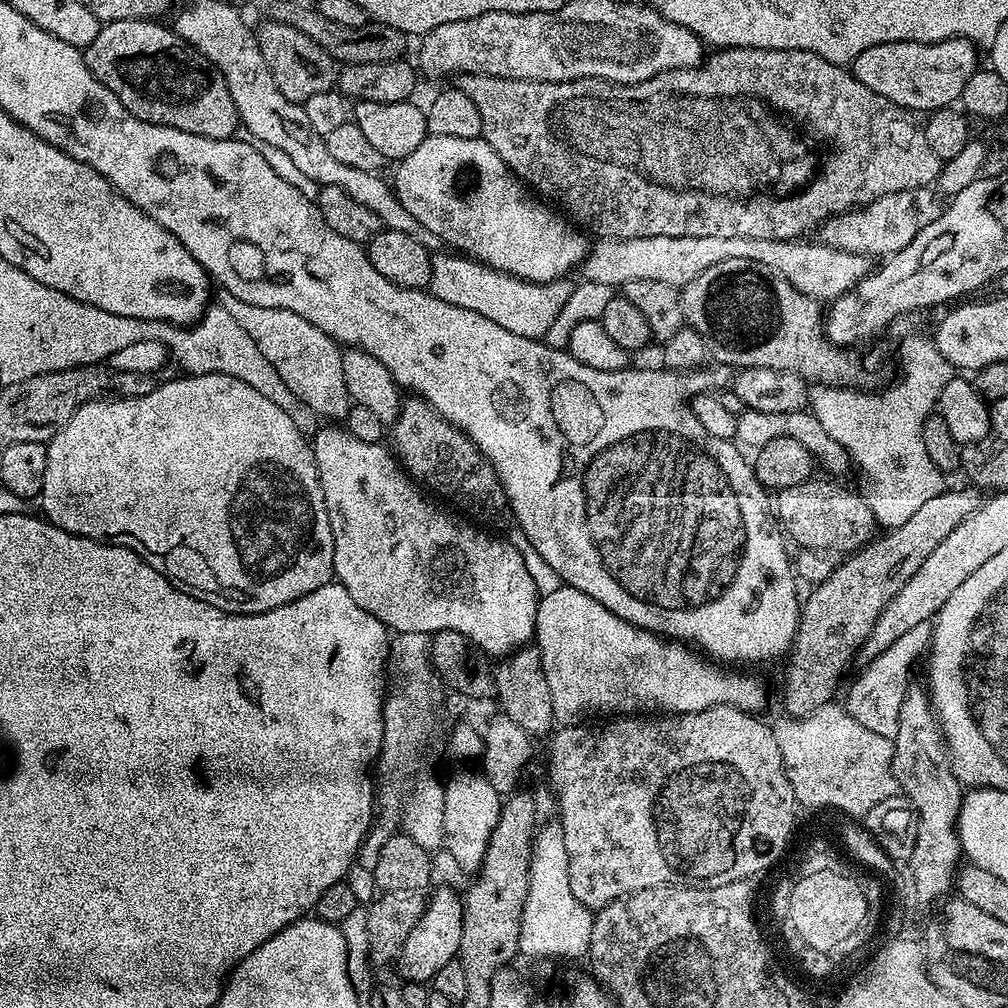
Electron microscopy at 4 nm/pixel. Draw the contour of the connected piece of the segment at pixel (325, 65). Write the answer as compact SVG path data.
M265 19L263 23L261 28L255 29L256 41L262 50L262 58L266 58L266 66L270 66L270 74L274 74L274 82L278 82L278 90L282 90L290 102L303 105L306 98L334 87L338 80L337 65L318 42L306 38L302 30L294 30L294 26L286 26L277 20Z

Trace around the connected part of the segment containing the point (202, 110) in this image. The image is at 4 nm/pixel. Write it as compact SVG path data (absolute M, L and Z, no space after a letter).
M123 20L110 22L101 27L98 38L83 49L86 66L126 106L130 114L134 114L142 122L170 126L178 130L186 130L186 134L198 134L202 138L230 140L241 127L238 106L234 106L234 98L230 98L230 90L217 70L197 48L185 42L171 27L163 28L160 22L150 20Z

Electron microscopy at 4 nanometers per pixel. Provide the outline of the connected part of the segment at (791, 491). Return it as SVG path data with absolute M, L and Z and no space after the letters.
M813 478L802 482L798 486L786 486L779 489L774 496L774 511L777 521L781 529L786 533L787 539L793 545L795 545L794 543L801 544L799 546L801 549L815 550L825 554L832 552L851 554L863 548L877 535L878 523L874 516L874 510L870 510L870 506L865 502L863 495L859 491L851 492L850 489L835 484L832 481L835 479L824 479L828 480Z

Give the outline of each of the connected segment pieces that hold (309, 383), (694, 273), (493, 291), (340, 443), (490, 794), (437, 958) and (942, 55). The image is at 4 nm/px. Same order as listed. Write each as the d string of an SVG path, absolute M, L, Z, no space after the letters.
M221 287L217 289L217 293L217 305L233 315L234 322L254 339L254 344L281 375L282 382L285 382L302 402L314 409L321 419L330 418L332 420L329 421L340 422L346 418L352 403L343 377L342 350L335 340L294 311L253 306Z
M655 236L654 238L630 238L629 240L613 240L611 238L600 238L588 249L588 255L584 257L582 271L583 279L590 282L606 283L613 286L623 286L626 282L666 282L670 286L683 289L684 285L694 282L702 270L714 266L714 262L726 262L726 258L750 258L754 262L762 262L770 266L794 290L806 294L810 298L821 302L831 302L838 299L842 294L850 291L857 282L863 280L869 272L873 271L874 264L869 257L862 254L854 254L846 250L838 250L830 247L829 244L813 242L804 244L803 239L799 240L767 240L766 238L694 238L683 236L682 238L666 238Z
M463 254L439 255L432 257L428 283L432 295L442 298L442 302L450 302L450 306L474 310L474 314L482 314L482 318L490 318L490 322L531 340L546 336L551 323L558 318L559 311L570 298L574 287L573 281L568 278L539 284L512 276L508 272L500 272L497 268L491 268L488 264L482 264L479 260L473 260Z
M321 427L311 437L310 443L312 453L316 459L316 469L318 470L318 478L326 502L326 510L330 514L330 530L334 534L334 576L339 584L348 591L350 598L354 598L354 602L358 602L358 606L362 606L362 610L366 610L378 617L384 623L385 628L393 633L449 628L465 636L481 652L492 658L503 658L515 652L517 648L525 647L536 635L538 593L534 586L534 578L530 578L530 570L526 570L526 562L522 562L520 551L507 539L499 540L496 536L487 536L484 533L487 531L481 530L479 527L473 526L455 515L452 515L452 517L447 516L444 512L439 512L431 504L433 501L413 483L408 473L400 467L395 455L383 443L362 442L361 439L352 437L343 427L328 427L332 428Z
M483 771L456 772L444 784L442 826L444 827L443 851L452 855L452 860L464 872L475 874L480 871L486 858L486 846L490 846L490 834L498 826L502 794L490 786Z
M440 888L427 901L422 918L414 930L410 930L410 938L406 938L406 946L402 946L398 967L401 981L409 984L428 984L446 966L446 962L457 959L462 942L462 918L464 902L461 893L452 888Z
M961 36L929 44L909 40L882 42L862 50L862 54L852 60L850 71L866 90L882 94L882 98L894 102L899 108L913 114L931 114L959 101L966 78L981 67L982 61L976 52L979 52L977 45Z

